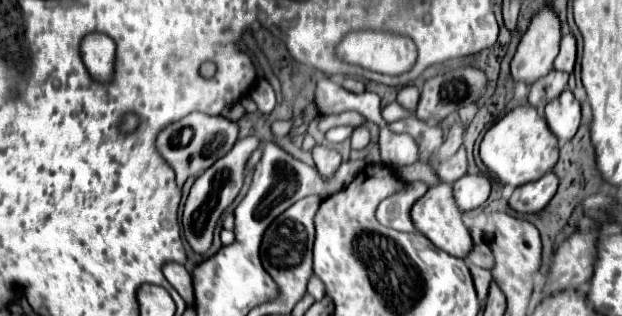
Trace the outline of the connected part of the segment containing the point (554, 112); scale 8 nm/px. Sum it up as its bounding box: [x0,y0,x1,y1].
[546,90,580,146]

